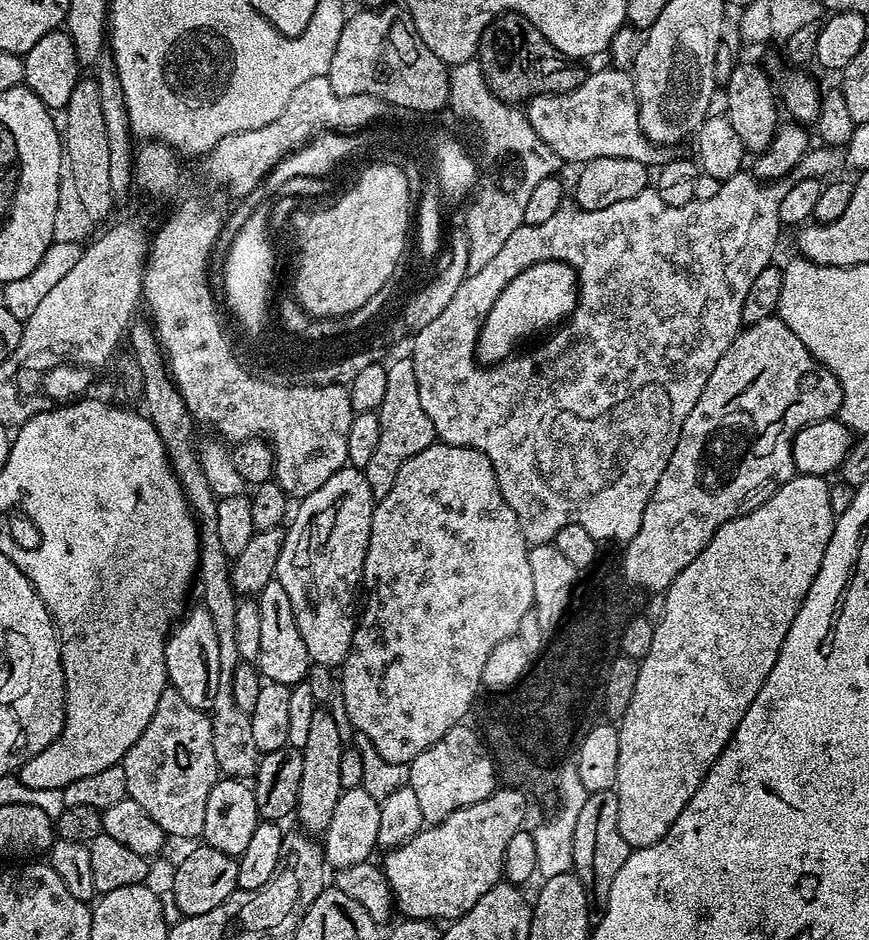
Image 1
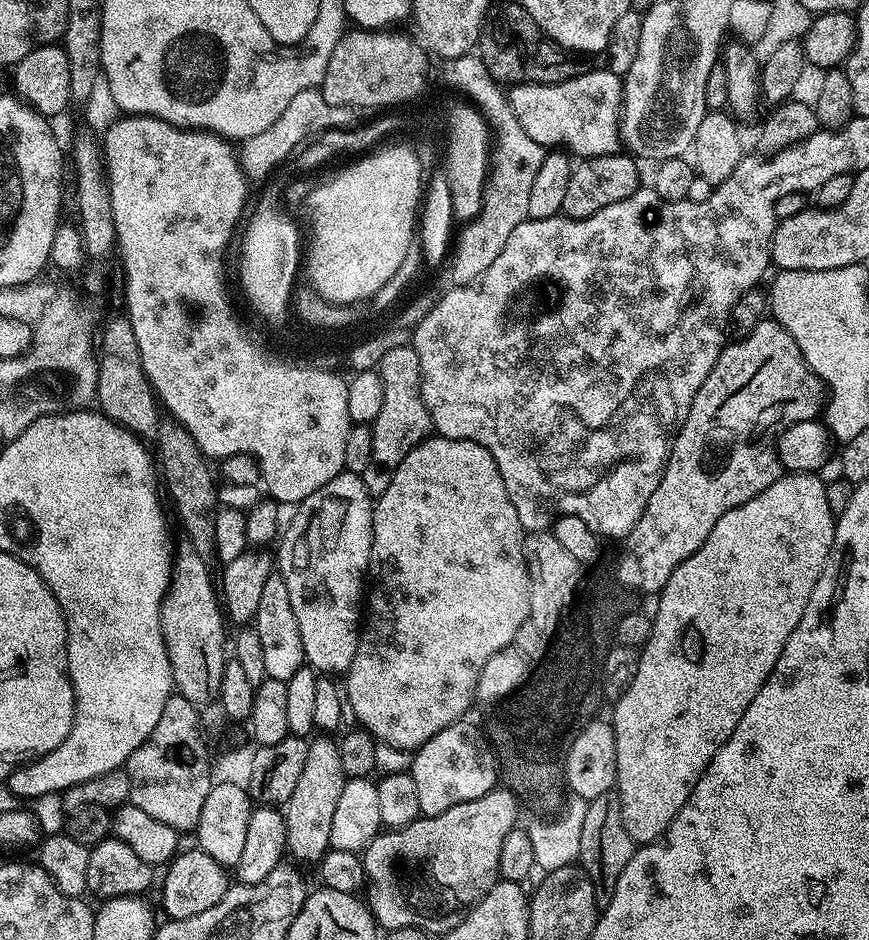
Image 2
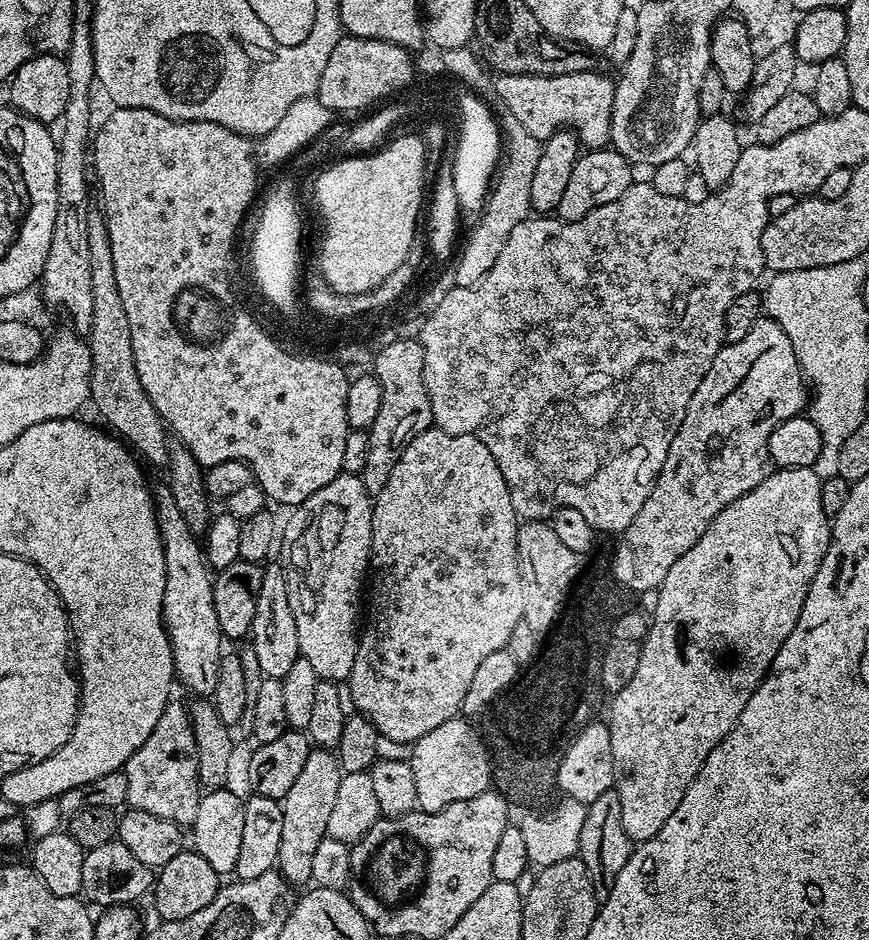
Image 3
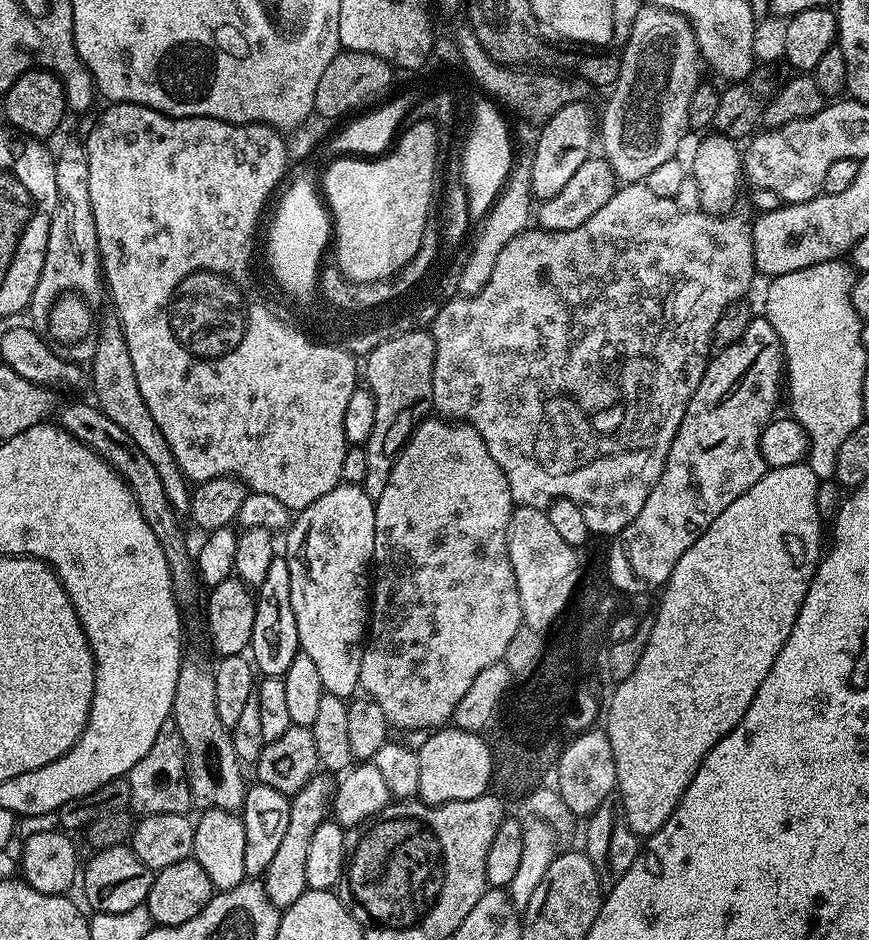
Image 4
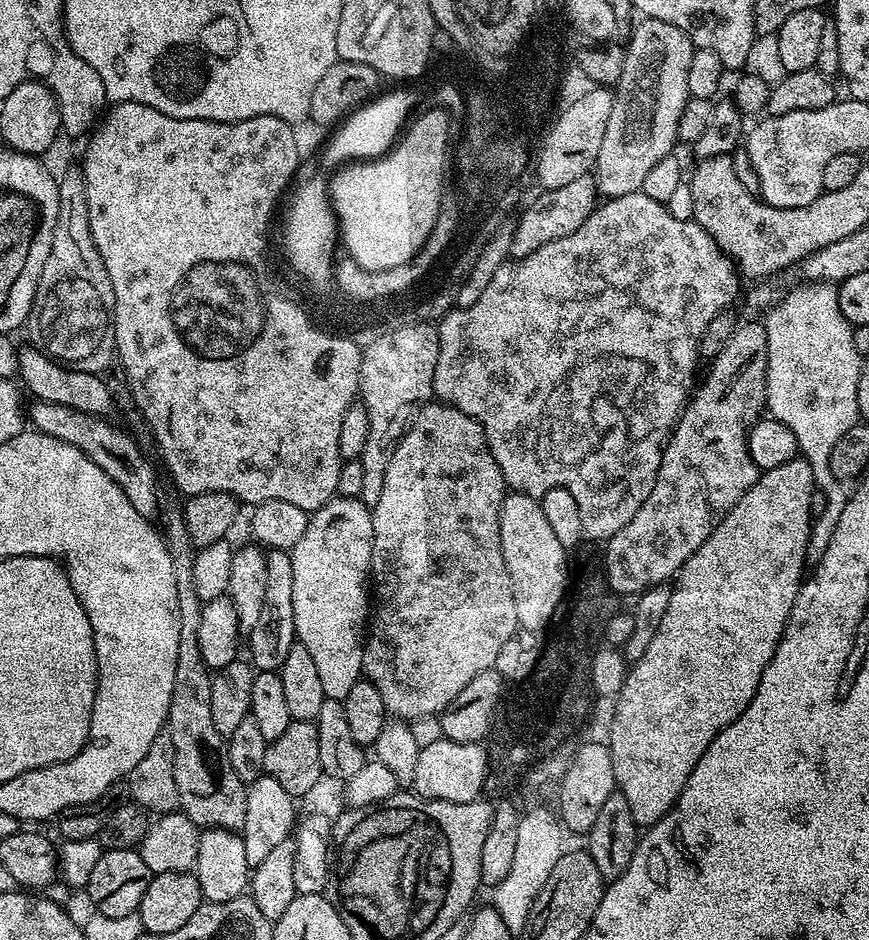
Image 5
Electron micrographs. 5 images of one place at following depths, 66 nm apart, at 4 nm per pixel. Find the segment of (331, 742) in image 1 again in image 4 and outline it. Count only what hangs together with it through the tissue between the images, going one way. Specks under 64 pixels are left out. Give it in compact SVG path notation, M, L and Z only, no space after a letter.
M317 774L291 797L290 826L286 826L286 838L282 838L270 866L264 872L262 883L272 905L278 909L289 908L308 888L306 882L306 853L310 846L310 838L314 838L314 830L322 821L329 819L330 805L334 795L334 780L331 775Z

